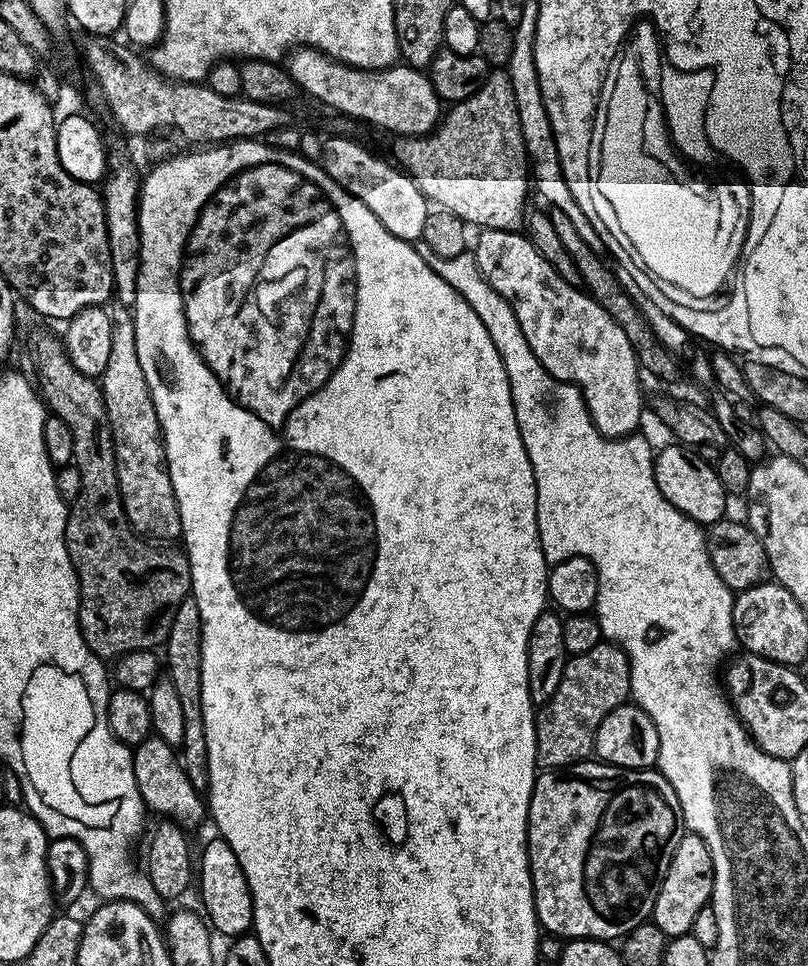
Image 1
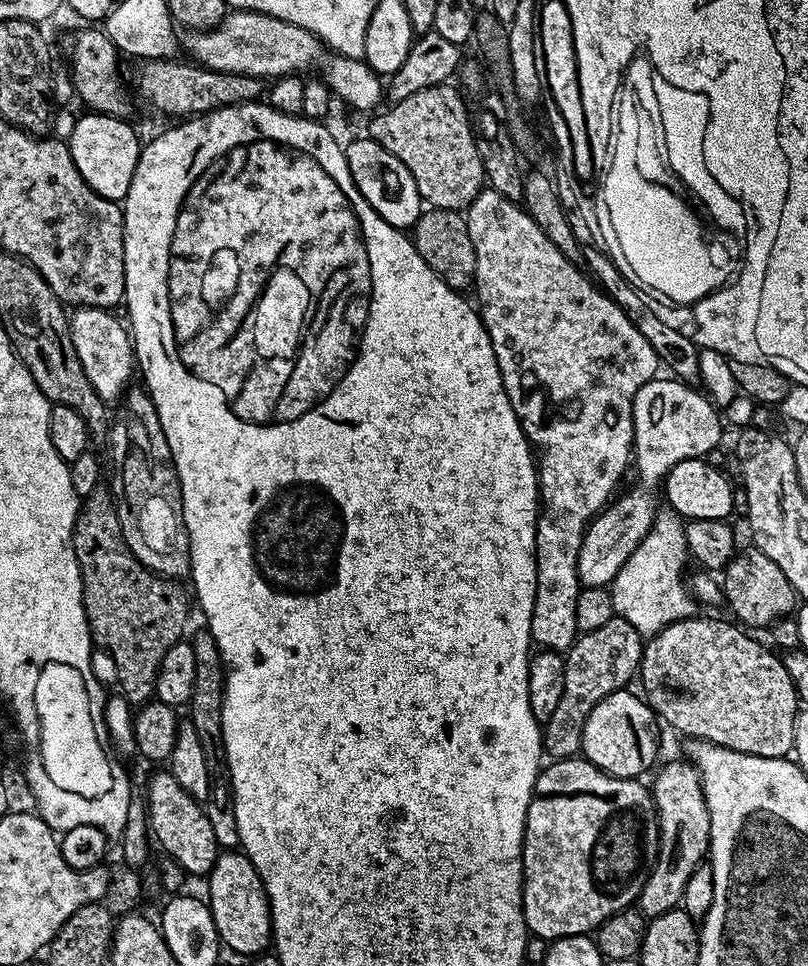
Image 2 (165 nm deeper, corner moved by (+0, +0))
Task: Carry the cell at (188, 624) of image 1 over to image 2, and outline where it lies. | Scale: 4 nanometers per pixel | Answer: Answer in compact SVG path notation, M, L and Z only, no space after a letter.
M201 630L190 640L194 650L194 694L186 705L187 719L194 722L194 730L198 730L198 738L202 741L202 750L206 750L208 773L210 774L209 797L204 804L206 818L210 818L210 826L214 830L216 847L220 850L236 850L240 848L238 834L238 818L234 814L232 793L228 770L224 761L224 739L222 738L222 702L224 701L225 669L222 667L218 642L214 642L211 632Z

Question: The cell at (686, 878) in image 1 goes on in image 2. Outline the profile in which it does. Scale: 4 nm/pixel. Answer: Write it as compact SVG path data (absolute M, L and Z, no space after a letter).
M687 759L672 760L660 773L656 776L656 781L651 781L650 791L653 801L656 805L658 813L658 827L661 837L676 836L666 847L657 855L656 862L649 872L646 882L640 891L638 901L639 911L643 912L645 917L661 916L666 914L672 908L681 907L684 891L686 890L686 882L690 882L690 874L694 874L694 870L699 864L705 863L706 857L710 852L712 835L710 834L710 810L706 806L706 798L702 790L702 782L700 781L700 773Z

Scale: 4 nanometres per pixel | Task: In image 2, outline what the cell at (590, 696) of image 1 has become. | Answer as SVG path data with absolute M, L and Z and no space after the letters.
M616 615L598 630L577 635L564 656L564 681L562 698L554 714L543 721L542 748L552 760L575 757L582 746L582 730L590 710L610 694L627 689L640 671L640 659L644 657L645 637L640 635L626 618Z

